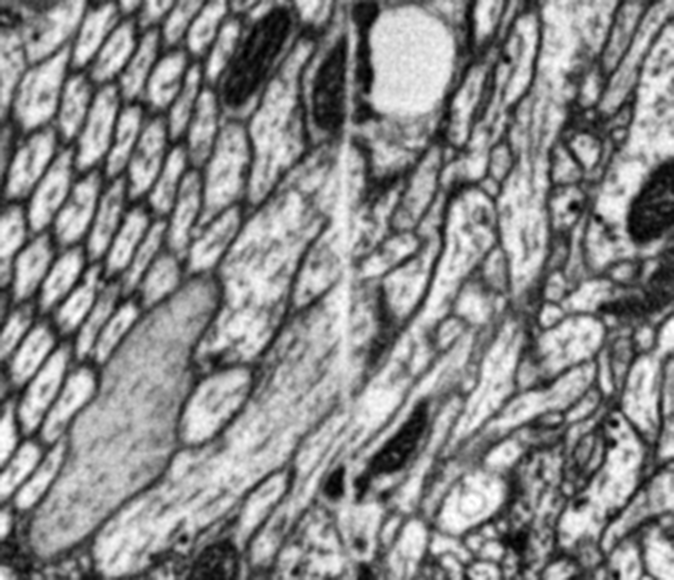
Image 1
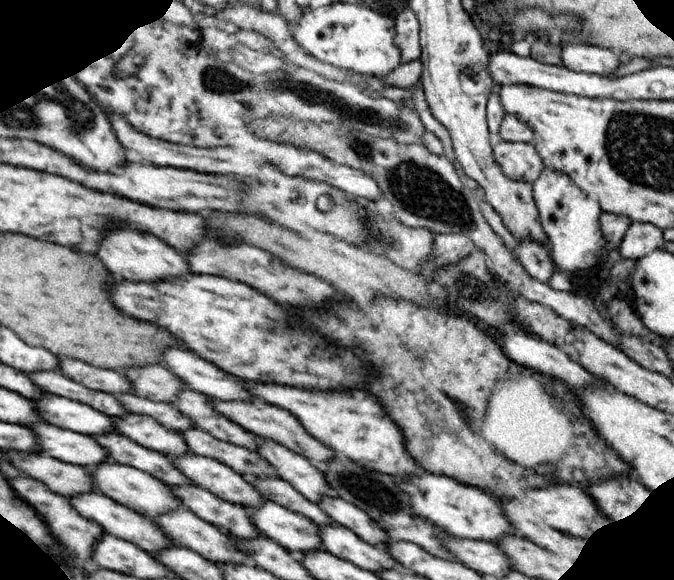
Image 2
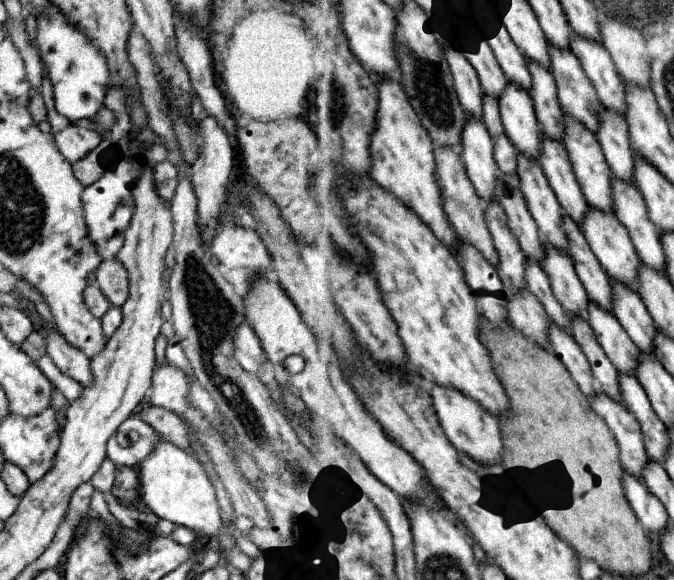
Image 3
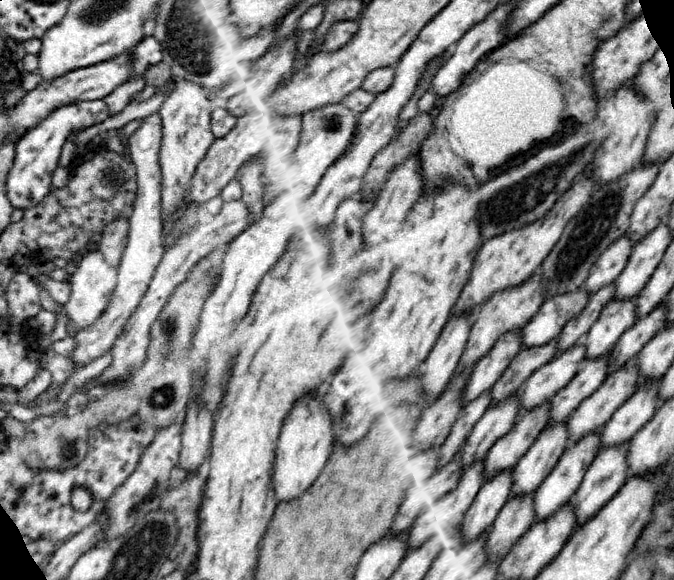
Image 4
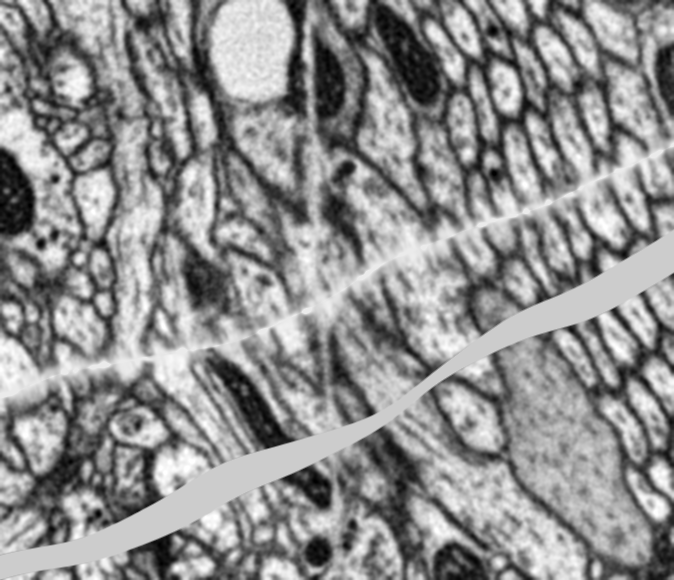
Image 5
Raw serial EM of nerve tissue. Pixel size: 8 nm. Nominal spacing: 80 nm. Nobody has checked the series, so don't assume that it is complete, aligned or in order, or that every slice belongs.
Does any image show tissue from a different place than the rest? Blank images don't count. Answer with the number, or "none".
none

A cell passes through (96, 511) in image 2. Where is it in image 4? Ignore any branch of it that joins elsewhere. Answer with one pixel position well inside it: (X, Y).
(556, 492)

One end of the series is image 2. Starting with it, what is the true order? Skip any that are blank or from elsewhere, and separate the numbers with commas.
2, 3, 5, 1, 4

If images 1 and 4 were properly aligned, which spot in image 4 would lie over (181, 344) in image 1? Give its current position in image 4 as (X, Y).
(364, 458)

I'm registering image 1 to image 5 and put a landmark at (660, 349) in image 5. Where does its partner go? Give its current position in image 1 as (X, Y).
(25, 336)

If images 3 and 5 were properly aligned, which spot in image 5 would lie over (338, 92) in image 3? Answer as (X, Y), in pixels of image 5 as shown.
(324, 75)

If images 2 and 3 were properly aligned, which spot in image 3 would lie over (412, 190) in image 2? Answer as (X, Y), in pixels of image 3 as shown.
(216, 321)

